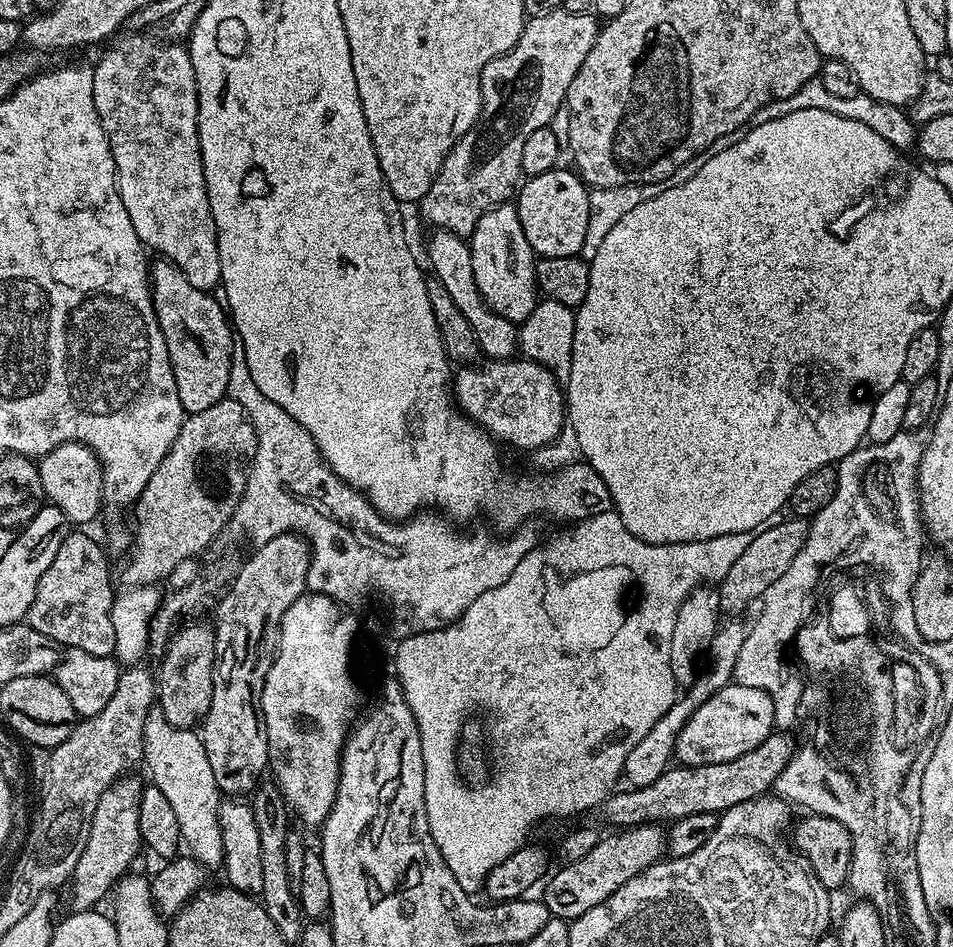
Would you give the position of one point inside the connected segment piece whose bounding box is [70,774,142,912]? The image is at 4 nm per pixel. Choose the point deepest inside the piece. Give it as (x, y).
(114, 842)

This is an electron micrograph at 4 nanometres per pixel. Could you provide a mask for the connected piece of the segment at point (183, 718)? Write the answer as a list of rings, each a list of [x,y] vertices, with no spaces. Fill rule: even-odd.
[[[204,624],[181,627],[164,651],[158,668],[158,711],[175,728],[195,729],[210,710],[214,694],[212,671],[216,661],[216,634]]]

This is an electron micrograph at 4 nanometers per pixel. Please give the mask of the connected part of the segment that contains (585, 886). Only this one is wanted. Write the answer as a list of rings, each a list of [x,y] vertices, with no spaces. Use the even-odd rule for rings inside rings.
[[[659,823],[638,824],[634,828],[616,830],[611,834],[613,836],[605,835],[598,846],[590,850],[590,854],[578,858],[578,862],[565,863],[560,866],[564,868],[558,869],[556,873],[553,871],[547,877],[542,899],[548,907],[549,917],[569,922],[578,919],[586,914],[586,910],[594,910],[594,906],[606,902],[606,898],[610,898],[618,886],[626,886],[630,878],[645,872],[651,864],[661,863],[665,855],[666,832]]]

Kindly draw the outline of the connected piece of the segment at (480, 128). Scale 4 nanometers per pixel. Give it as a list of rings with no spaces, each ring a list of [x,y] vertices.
[[[547,12],[531,17],[525,23],[518,42],[505,56],[486,62],[480,79],[480,116],[476,119],[476,127],[466,130],[464,137],[448,151],[447,158],[442,162],[442,170],[434,178],[430,190],[418,202],[418,209],[433,224],[433,229],[471,237],[478,218],[513,195],[514,185],[522,176],[522,145],[530,134],[534,134],[534,130],[551,125],[554,114],[565,103],[570,82],[574,82],[574,74],[578,74],[582,62],[586,62],[586,54],[590,54],[594,46],[597,31],[597,17],[588,12]]]

